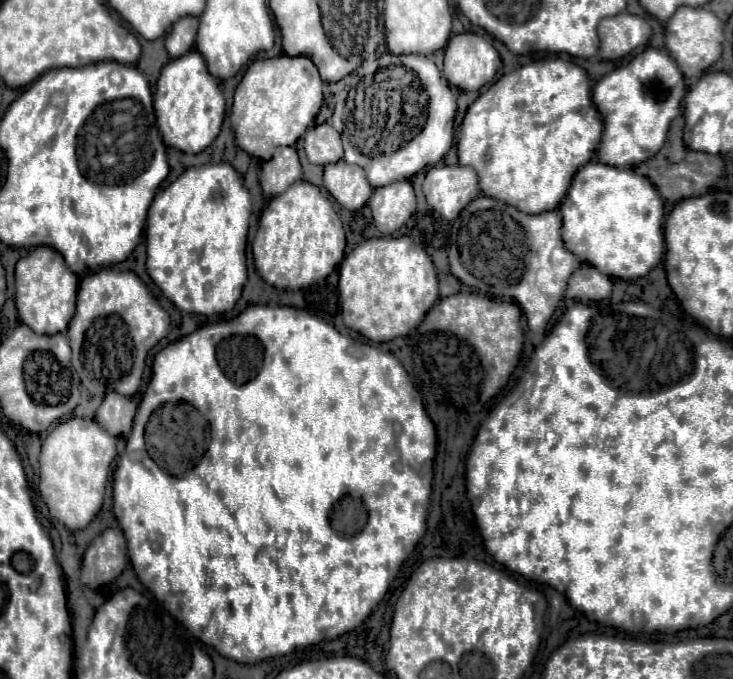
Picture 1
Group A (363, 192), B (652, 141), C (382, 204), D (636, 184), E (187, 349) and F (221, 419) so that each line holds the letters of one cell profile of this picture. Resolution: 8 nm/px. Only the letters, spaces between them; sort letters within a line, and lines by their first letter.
A
B
C
D
E F

